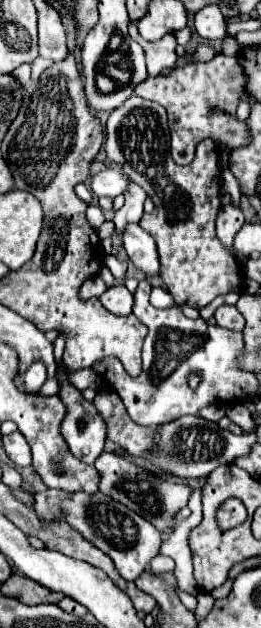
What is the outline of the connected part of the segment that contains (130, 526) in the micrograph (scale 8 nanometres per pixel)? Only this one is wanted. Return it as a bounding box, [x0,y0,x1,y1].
[34,490,162,582]

